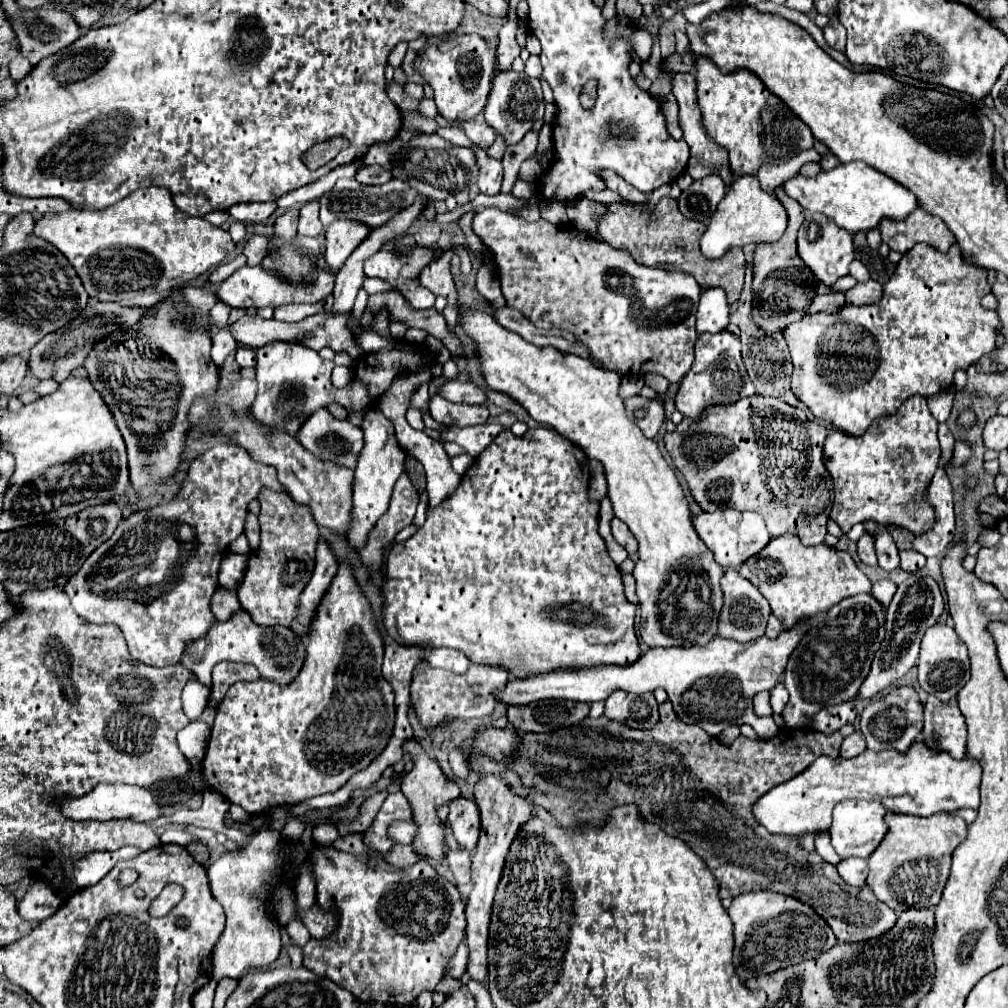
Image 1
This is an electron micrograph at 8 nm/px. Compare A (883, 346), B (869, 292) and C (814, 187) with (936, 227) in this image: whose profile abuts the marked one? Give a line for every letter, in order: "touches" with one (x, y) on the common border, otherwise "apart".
A: touches (931, 247)
B: apart
C: touches (898, 221)

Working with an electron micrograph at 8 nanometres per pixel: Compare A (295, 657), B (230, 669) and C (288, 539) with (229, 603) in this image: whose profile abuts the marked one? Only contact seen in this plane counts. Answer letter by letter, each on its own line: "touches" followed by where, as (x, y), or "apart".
A: touches (230, 616)
B: apart
C: touches (238, 599)

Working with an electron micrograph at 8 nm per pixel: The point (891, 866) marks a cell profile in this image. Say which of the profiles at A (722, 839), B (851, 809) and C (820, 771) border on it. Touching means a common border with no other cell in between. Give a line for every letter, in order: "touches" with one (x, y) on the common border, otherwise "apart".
A: touches (879, 899)
B: touches (883, 836)
C: touches (922, 816)

